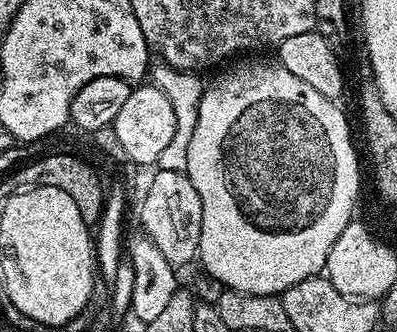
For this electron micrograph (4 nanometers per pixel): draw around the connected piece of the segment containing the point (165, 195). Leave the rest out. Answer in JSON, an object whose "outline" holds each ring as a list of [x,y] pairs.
{"outline":[[[157,170],[155,174],[144,191],[144,200],[140,203],[139,226],[170,265],[175,269],[182,269],[200,253],[202,197],[198,197],[198,189],[194,189],[190,177],[183,171]]]}

